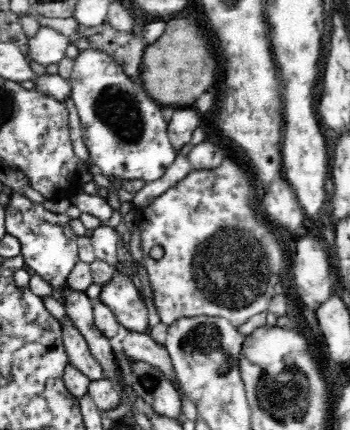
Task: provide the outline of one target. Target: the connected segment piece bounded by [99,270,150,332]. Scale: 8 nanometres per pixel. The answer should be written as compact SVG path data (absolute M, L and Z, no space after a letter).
M120 270L114 272L111 281L102 286L99 299L110 307L118 322L132 332L149 332L148 308L140 299L136 281Z

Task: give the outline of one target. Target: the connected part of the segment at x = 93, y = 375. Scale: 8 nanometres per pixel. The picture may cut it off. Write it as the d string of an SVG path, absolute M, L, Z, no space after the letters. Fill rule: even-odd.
M66 316L62 322L63 346L65 347L69 363L83 372L91 381L104 378L100 363L91 354L90 348L80 331Z

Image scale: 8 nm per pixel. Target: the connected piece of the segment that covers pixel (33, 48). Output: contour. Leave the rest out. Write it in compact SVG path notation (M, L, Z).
M40 27L36 36L29 40L28 56L38 64L56 64L65 57L68 39L56 30Z

